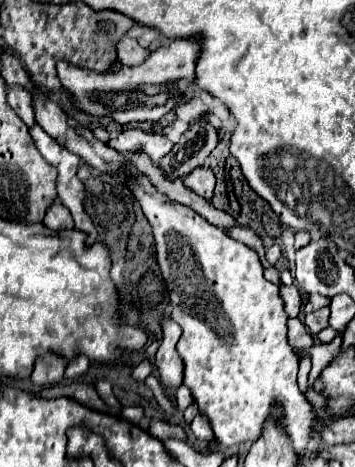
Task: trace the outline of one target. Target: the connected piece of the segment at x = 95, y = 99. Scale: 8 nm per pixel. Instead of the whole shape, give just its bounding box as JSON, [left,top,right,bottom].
[57,40,199,124]

